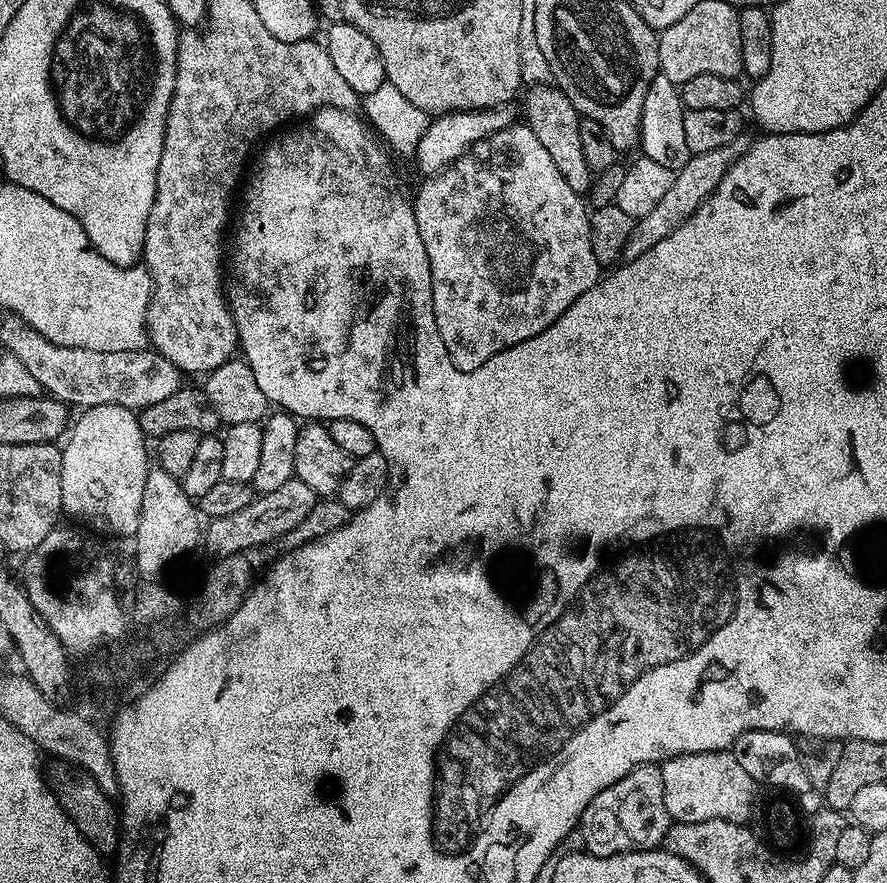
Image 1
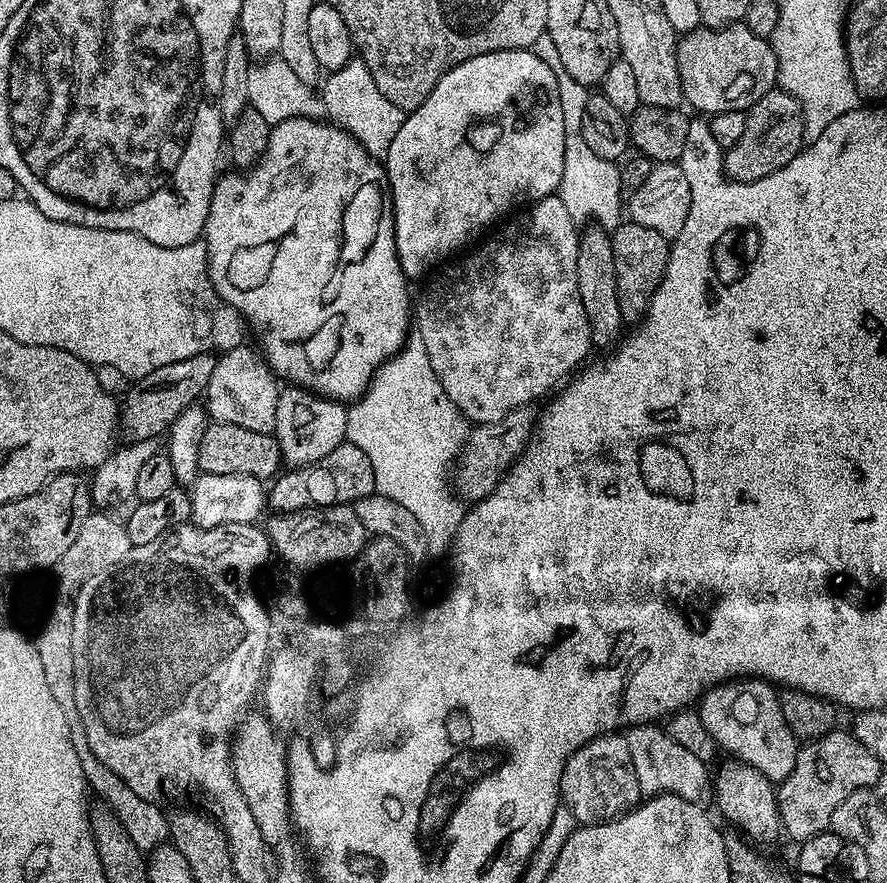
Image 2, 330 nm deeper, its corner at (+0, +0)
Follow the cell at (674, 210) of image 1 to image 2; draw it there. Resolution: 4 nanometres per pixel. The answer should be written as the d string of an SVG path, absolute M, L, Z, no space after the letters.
M773 90L766 93L753 108L747 109L746 131L742 138L734 142L734 146L727 149L722 156L724 175L729 180L736 180L739 184L758 182L774 170L782 170L799 154L804 143L804 115L802 106L788 92Z

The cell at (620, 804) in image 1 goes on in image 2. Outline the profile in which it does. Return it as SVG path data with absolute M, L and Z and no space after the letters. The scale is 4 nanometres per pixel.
M601 734L588 740L576 752L568 755L564 761L564 769L560 775L560 796L563 807L569 808L574 818L581 824L595 824L609 818L615 818L641 803L642 785L636 777L634 762L630 758L630 746L627 739L620 734Z

